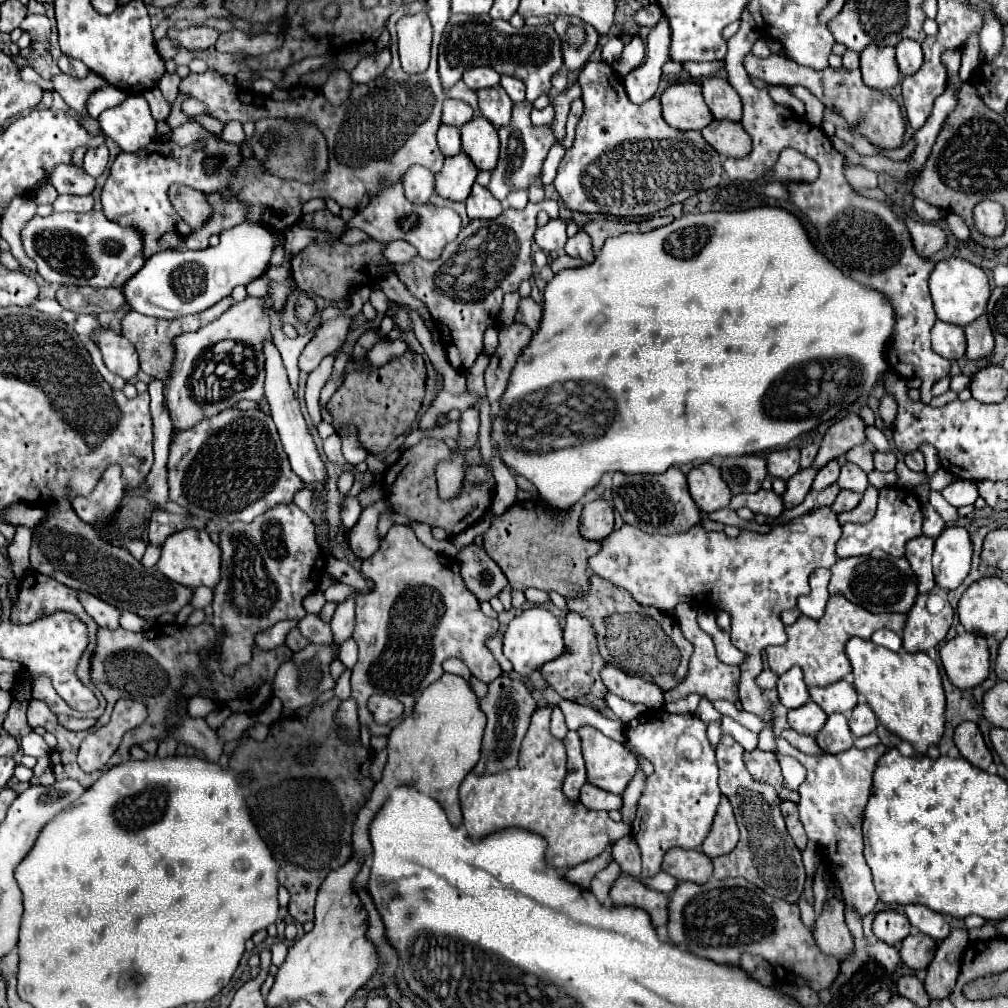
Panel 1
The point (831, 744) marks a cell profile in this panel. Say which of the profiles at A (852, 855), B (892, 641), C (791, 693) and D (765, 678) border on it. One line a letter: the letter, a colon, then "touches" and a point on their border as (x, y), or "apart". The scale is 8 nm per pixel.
A: touches (840, 751)
B: apart
C: apart
D: apart

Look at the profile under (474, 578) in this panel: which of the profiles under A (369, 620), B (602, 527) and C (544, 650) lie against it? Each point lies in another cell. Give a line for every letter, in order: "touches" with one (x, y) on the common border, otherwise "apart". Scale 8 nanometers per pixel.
A: touches (464, 581)
B: apart
C: apart

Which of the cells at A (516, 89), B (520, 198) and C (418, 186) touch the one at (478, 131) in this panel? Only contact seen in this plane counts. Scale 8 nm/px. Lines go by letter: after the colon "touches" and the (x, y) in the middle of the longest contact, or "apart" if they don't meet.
A: apart
B: apart
C: apart

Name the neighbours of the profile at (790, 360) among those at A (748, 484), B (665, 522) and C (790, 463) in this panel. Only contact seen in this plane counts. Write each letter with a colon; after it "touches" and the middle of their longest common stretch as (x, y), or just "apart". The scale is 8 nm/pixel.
A: touches (743, 454)
B: touches (643, 473)
C: touches (775, 449)

